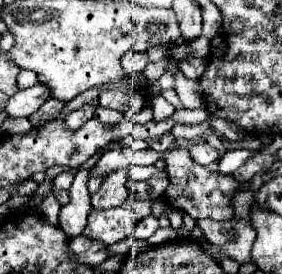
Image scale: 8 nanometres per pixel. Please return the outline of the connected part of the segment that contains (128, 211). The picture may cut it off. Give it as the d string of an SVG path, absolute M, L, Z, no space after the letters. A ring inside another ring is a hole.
M127 197L121 207L91 211L83 235L103 241L105 245L113 245L133 235L135 223L147 215L151 215L151 205L147 201L135 201Z

